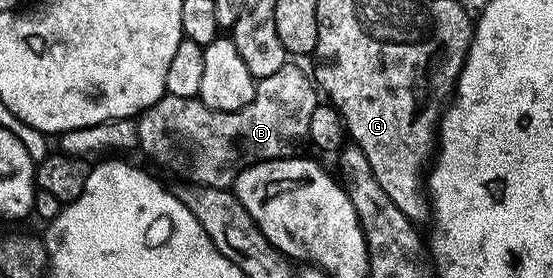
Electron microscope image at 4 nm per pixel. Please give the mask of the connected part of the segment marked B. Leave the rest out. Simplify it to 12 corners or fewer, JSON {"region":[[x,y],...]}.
{"region":[[299,63],[256,81],[237,112],[161,95],[141,149],[172,152],[197,184],[287,158],[318,103]]}

